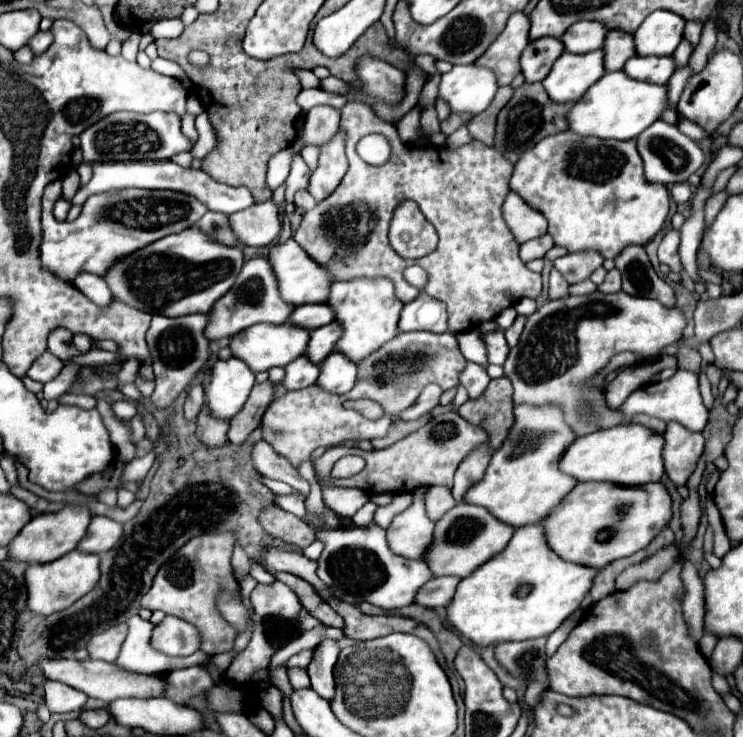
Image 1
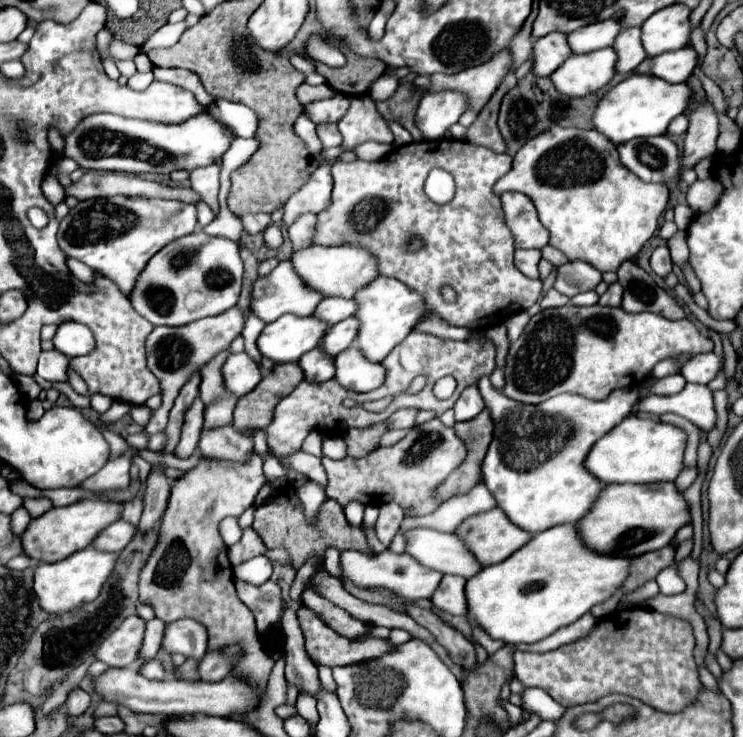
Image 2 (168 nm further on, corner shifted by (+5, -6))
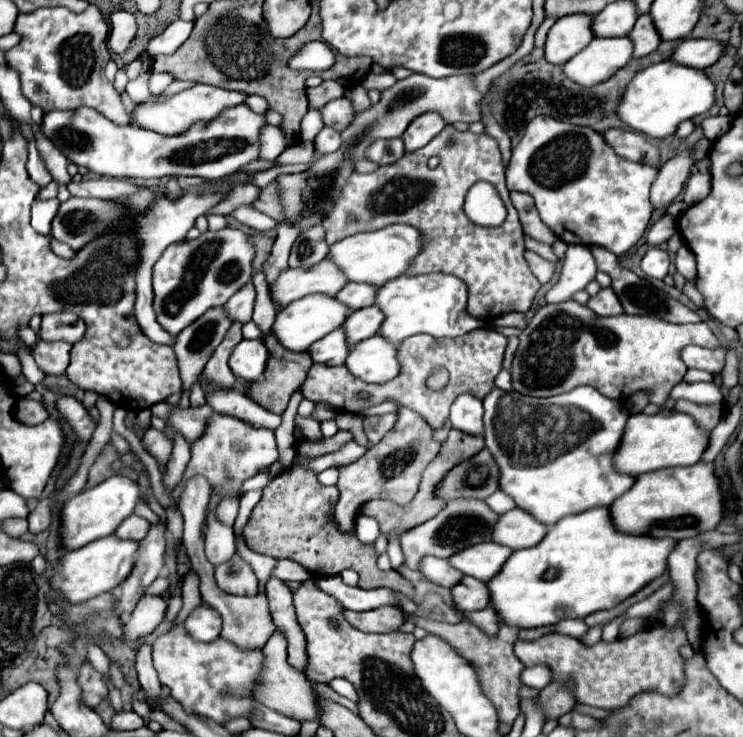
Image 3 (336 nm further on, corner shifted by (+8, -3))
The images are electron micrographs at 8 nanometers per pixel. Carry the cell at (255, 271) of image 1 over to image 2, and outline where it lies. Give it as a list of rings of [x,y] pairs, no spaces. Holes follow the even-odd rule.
[[[279,262],[267,276],[259,276],[253,284],[251,284],[251,292],[249,292],[249,308],[251,312],[263,320],[265,324],[275,322],[279,316],[283,314],[295,314],[295,316],[309,316],[315,306],[323,300],[323,296],[319,296],[317,292],[309,290],[299,276],[295,274],[295,270],[291,268],[291,262]]]

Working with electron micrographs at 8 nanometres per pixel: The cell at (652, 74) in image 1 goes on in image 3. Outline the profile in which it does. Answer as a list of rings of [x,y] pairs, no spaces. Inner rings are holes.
[[[686,39],[678,45],[672,59],[680,65],[706,69],[726,55],[724,45],[714,39]]]

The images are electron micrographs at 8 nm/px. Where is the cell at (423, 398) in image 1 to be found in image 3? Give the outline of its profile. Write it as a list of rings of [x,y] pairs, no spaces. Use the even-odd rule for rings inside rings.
[[[386,413],[386,415],[374,415],[374,417],[364,417],[364,431],[368,435],[368,441],[374,445],[378,443],[396,423],[396,413]]]

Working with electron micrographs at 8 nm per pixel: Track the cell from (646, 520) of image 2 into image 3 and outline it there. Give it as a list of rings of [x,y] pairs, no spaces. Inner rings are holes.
[[[700,461],[690,467],[668,467],[640,475],[636,485],[610,505],[610,511],[616,529],[624,533],[672,537],[680,541],[696,537],[700,531],[712,531],[720,525],[724,519],[724,493],[714,463]]]

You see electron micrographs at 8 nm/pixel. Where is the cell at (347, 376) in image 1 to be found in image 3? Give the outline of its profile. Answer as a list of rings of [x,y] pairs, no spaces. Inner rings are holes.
[[[374,335],[352,347],[346,367],[352,375],[366,383],[386,383],[400,373],[396,351],[398,345],[386,341],[380,335]]]

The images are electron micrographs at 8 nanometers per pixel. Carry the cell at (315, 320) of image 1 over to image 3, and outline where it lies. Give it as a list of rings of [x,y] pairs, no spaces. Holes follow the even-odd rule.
[[[348,283],[348,285],[338,293],[338,299],[340,299],[342,303],[346,303],[352,311],[356,311],[356,309],[374,305],[374,301],[376,301],[376,291],[378,291],[378,287],[368,285],[368,283]]]

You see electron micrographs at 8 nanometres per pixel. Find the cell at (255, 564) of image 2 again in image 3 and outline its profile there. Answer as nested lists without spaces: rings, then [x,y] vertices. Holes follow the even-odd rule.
[[[280,559],[276,569],[272,571],[272,575],[276,575],[282,581],[300,581],[300,583],[310,577],[310,573],[304,571],[304,567],[300,567],[294,561],[288,561],[288,559]]]

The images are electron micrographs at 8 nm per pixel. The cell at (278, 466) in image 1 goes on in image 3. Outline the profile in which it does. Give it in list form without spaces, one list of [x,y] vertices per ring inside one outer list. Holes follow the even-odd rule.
[[[162,401],[162,403],[152,405],[150,411],[152,411],[154,417],[160,417],[160,419],[168,421],[180,435],[184,435],[184,439],[188,443],[196,441],[204,433],[206,421],[212,415],[212,407],[208,403],[202,405],[200,409],[192,409],[192,407],[180,409],[176,405],[170,405],[170,403]]]

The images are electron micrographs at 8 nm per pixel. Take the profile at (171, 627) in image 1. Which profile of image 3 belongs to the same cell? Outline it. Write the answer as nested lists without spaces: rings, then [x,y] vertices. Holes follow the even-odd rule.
[[[204,603],[188,615],[184,627],[190,633],[190,637],[196,641],[214,641],[220,637],[222,617],[220,613],[216,613],[216,609]]]

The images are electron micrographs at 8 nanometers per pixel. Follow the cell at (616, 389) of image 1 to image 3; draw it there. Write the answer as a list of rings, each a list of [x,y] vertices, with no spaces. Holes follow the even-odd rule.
[[[582,385],[570,393],[548,399],[494,389],[488,393],[488,397],[484,397],[484,409],[484,439],[500,467],[500,489],[508,493],[520,509],[532,513],[546,525],[554,525],[558,519],[574,513],[610,505],[636,481],[634,475],[620,473],[614,467],[614,453],[620,447],[624,425],[630,413],[624,403],[608,401],[608,397],[600,395],[594,387]]]

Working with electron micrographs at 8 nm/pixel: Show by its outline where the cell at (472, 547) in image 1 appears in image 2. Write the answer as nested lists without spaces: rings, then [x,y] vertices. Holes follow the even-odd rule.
[[[493,508],[491,512],[481,512],[481,514],[469,516],[469,520],[463,520],[459,524],[459,528],[455,528],[453,534],[457,534],[465,542],[465,546],[479,560],[481,566],[491,566],[491,564],[497,564],[497,562],[509,558],[515,550],[519,550],[531,538],[529,532],[511,524],[509,518],[505,516],[505,512],[499,508]]]

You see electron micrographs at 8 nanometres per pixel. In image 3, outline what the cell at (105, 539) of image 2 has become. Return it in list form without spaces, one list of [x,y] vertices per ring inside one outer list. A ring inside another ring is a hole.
[[[130,515],[128,519],[122,521],[122,525],[116,529],[116,535],[122,539],[134,539],[134,541],[142,541],[148,531],[150,531],[150,521],[138,515]]]

